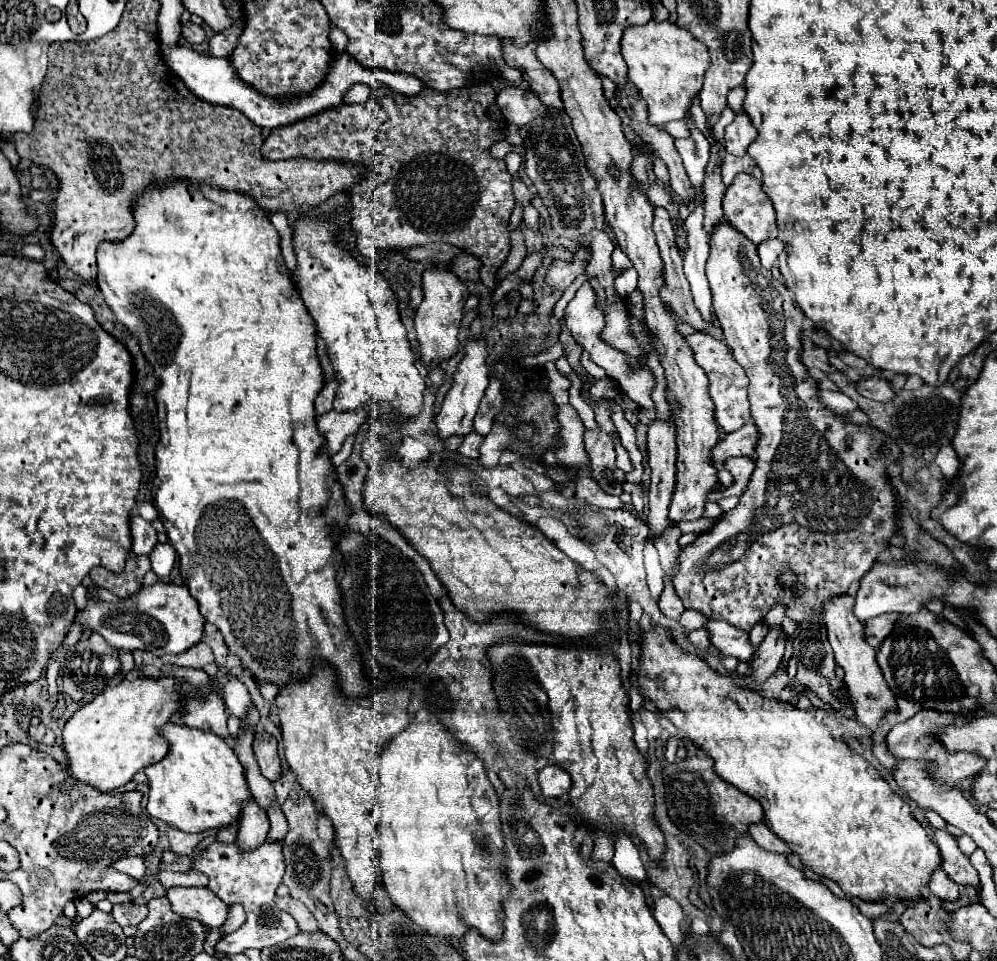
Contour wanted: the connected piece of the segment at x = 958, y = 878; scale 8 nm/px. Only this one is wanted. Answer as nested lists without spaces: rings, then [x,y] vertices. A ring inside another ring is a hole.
[[[935,831],[935,843],[941,851],[941,857],[943,857],[941,869],[947,873],[947,877],[951,881],[955,881],[957,885],[963,885],[963,887],[971,885],[971,887],[979,889],[979,885],[981,885],[979,875],[973,869],[973,865],[969,863],[969,857],[965,857],[959,851],[957,841],[947,831]]]

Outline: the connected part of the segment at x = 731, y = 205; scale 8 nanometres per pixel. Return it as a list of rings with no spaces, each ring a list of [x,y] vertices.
[[[741,173],[733,179],[733,183],[727,187],[725,197],[723,197],[723,213],[727,217],[727,221],[737,227],[737,231],[741,231],[747,239],[751,239],[755,245],[765,241],[765,239],[773,239],[777,237],[777,227],[775,227],[775,211],[773,211],[773,203],[769,199],[769,195],[763,191],[763,183],[759,179],[755,179],[753,175]]]

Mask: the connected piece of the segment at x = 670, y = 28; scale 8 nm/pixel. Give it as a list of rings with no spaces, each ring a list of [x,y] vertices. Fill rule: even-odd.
[[[649,21],[645,25],[631,25],[625,29],[623,39],[621,39],[621,53],[623,59],[629,67],[629,81],[637,87],[639,97],[647,103],[647,115],[649,115],[649,123],[661,127],[667,121],[673,119],[685,119],[689,113],[689,105],[693,95],[701,89],[703,85],[703,73],[709,67],[709,53],[707,47],[695,39],[689,29],[681,29],[677,23],[671,21]]]

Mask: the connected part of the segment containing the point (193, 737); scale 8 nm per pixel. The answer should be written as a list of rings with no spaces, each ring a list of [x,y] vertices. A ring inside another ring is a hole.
[[[165,723],[159,733],[169,741],[169,753],[163,761],[145,769],[149,779],[149,815],[187,833],[235,823],[251,793],[243,777],[243,765],[225,739],[181,723]]]

